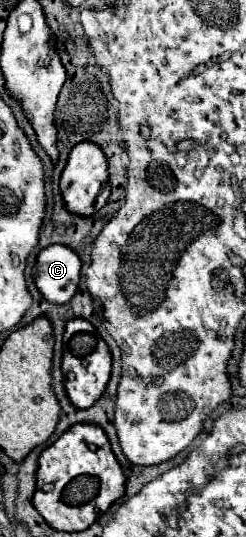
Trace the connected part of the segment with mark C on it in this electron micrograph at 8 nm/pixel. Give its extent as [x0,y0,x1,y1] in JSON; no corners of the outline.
[35,245,83,305]

